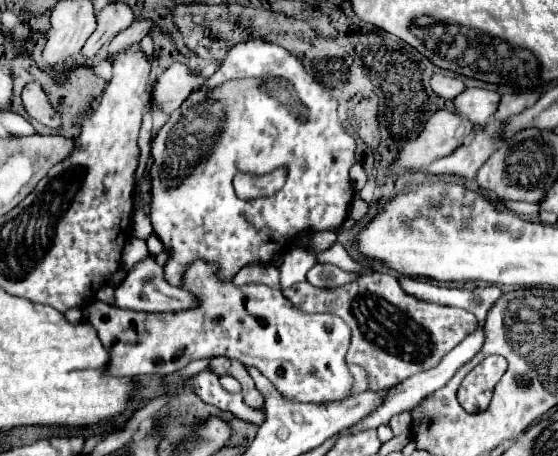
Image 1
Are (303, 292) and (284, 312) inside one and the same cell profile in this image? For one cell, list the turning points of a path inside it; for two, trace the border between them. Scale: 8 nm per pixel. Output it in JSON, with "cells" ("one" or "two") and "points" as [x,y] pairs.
{"cells":"two","points":[[281,288],[282,295],[302,313],[331,313],[332,315],[340,316],[351,327],[351,347],[346,355],[347,362]]}

